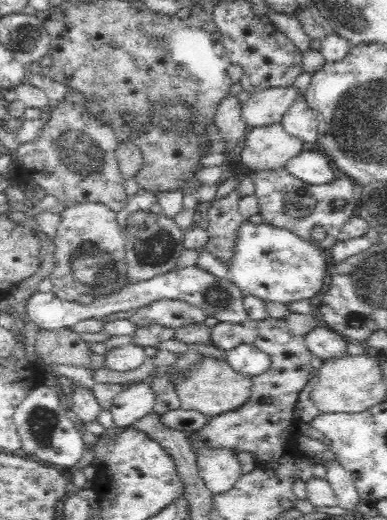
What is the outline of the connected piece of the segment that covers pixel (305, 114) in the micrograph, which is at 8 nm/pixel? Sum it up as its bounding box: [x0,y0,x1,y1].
[282,73,319,143]

